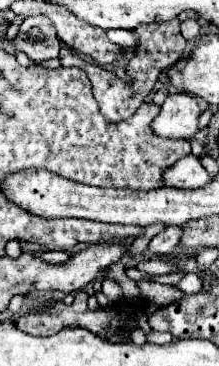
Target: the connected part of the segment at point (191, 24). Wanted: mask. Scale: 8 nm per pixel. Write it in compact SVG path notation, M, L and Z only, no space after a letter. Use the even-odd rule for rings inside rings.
M187 19L181 23L181 35L185 39L195 39L195 37L199 37L199 33L201 33L201 25L197 19Z

